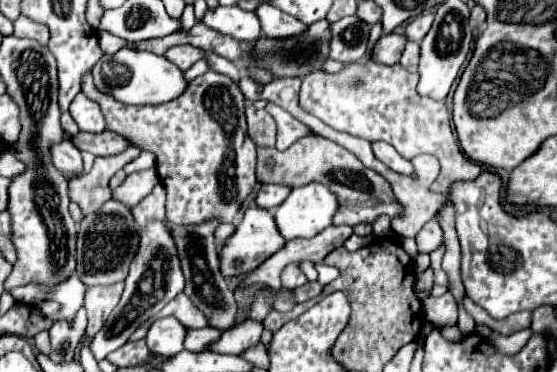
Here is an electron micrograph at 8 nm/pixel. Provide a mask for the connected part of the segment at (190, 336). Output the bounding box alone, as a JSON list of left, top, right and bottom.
[185,327,221,351]

